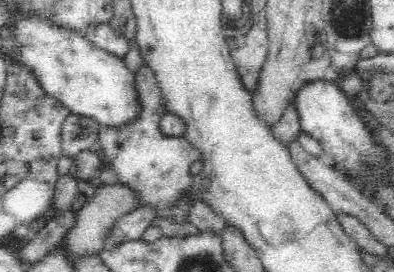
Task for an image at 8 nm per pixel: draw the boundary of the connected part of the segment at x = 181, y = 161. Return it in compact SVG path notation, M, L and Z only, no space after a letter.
M143 64L135 74L142 100L142 119L126 129L100 126L96 137L109 163L113 165L110 167L118 173L121 184L130 190L139 208L150 209L158 221L188 225L191 223L190 213L197 201L194 178L190 174L190 165L197 159L197 153L181 135L160 135L157 125L164 103L155 73Z

